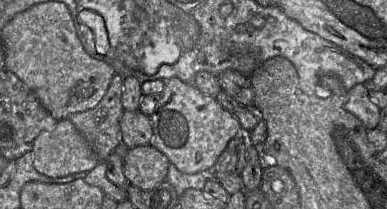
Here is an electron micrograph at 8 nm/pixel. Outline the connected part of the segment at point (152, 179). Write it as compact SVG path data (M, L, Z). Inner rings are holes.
M151 144L130 148L123 157L126 179L143 190L151 190L166 180L169 164L167 156Z

